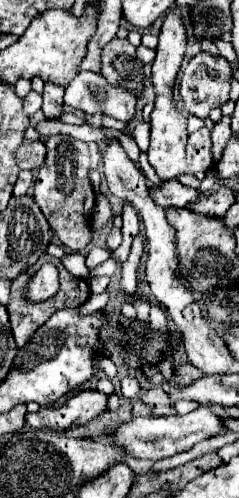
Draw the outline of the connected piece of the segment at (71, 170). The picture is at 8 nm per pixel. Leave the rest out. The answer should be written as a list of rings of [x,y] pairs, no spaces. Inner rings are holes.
[[[62,134],[40,138],[40,142],[46,146],[46,162],[38,170],[34,182],[34,202],[44,212],[62,246],[74,252],[84,252],[92,242],[90,216],[96,206],[96,194],[92,190],[88,174],[90,170],[100,166],[100,148],[94,142],[90,144],[72,140],[72,144],[66,144],[66,140],[68,136]]]

